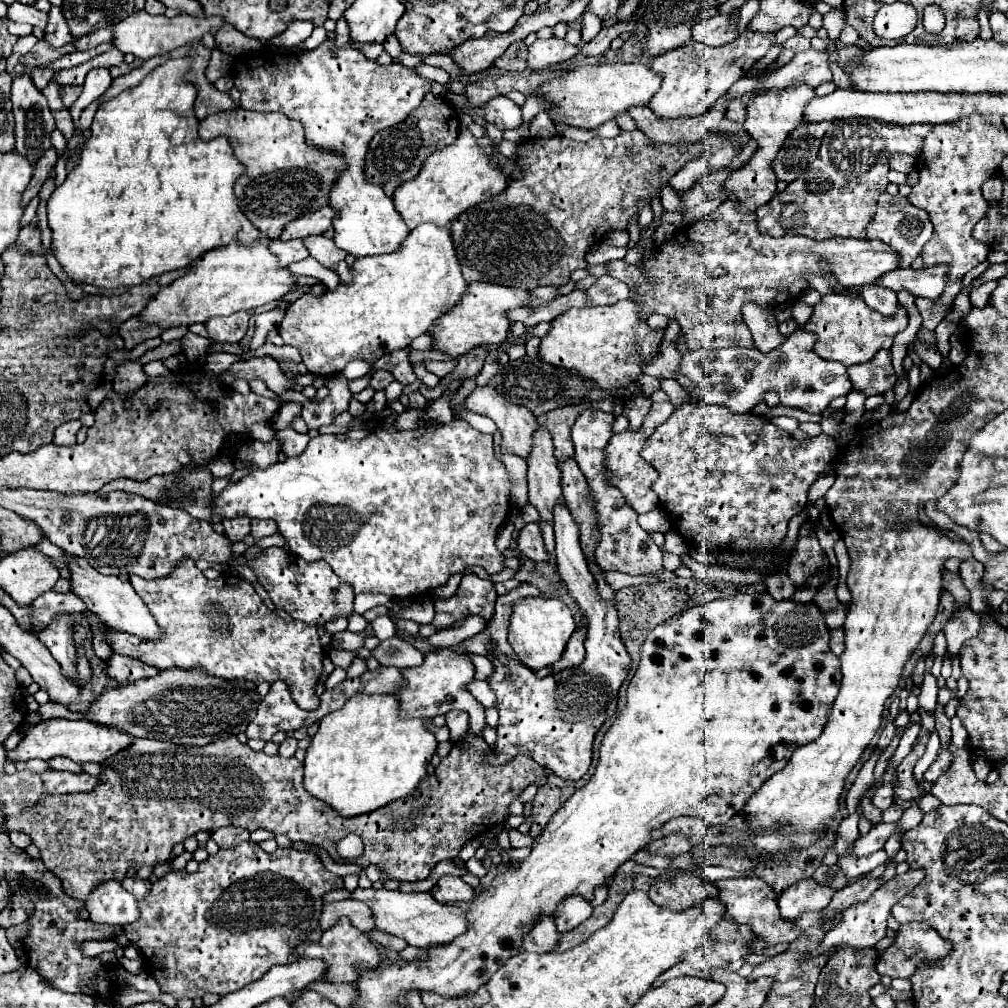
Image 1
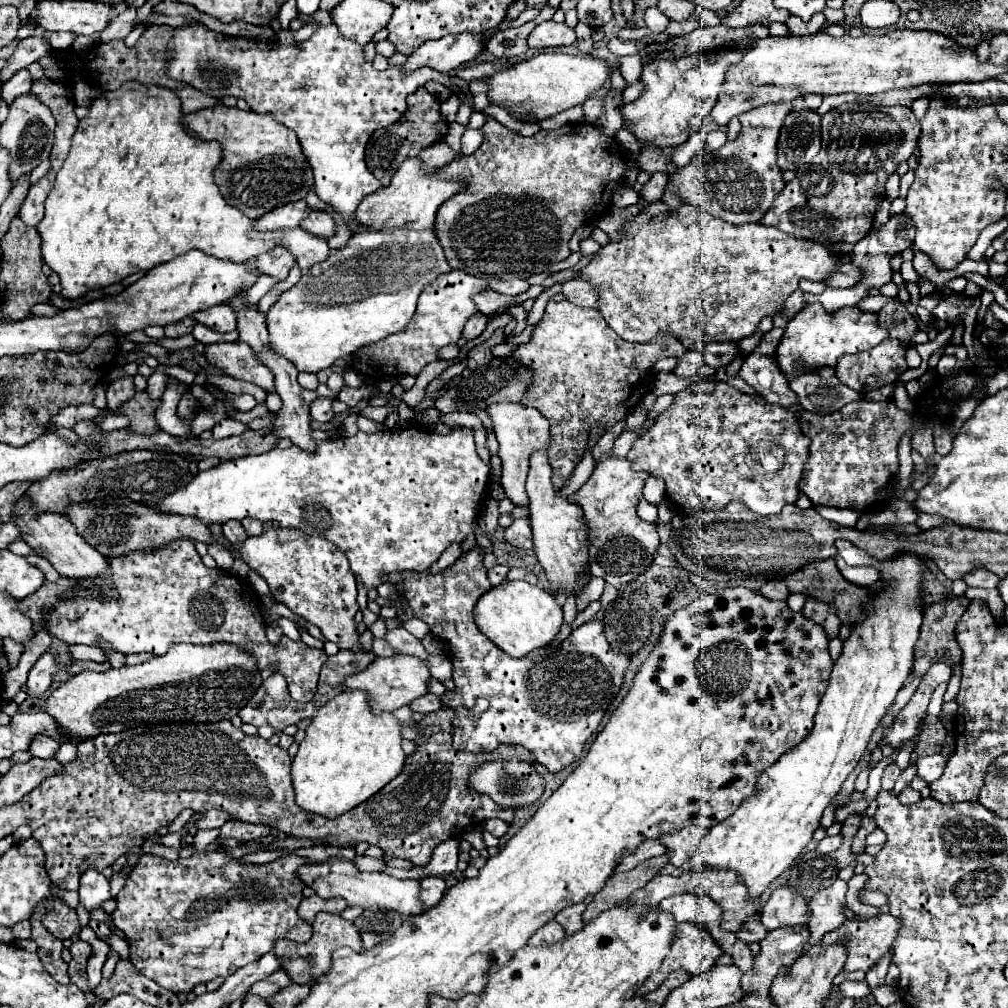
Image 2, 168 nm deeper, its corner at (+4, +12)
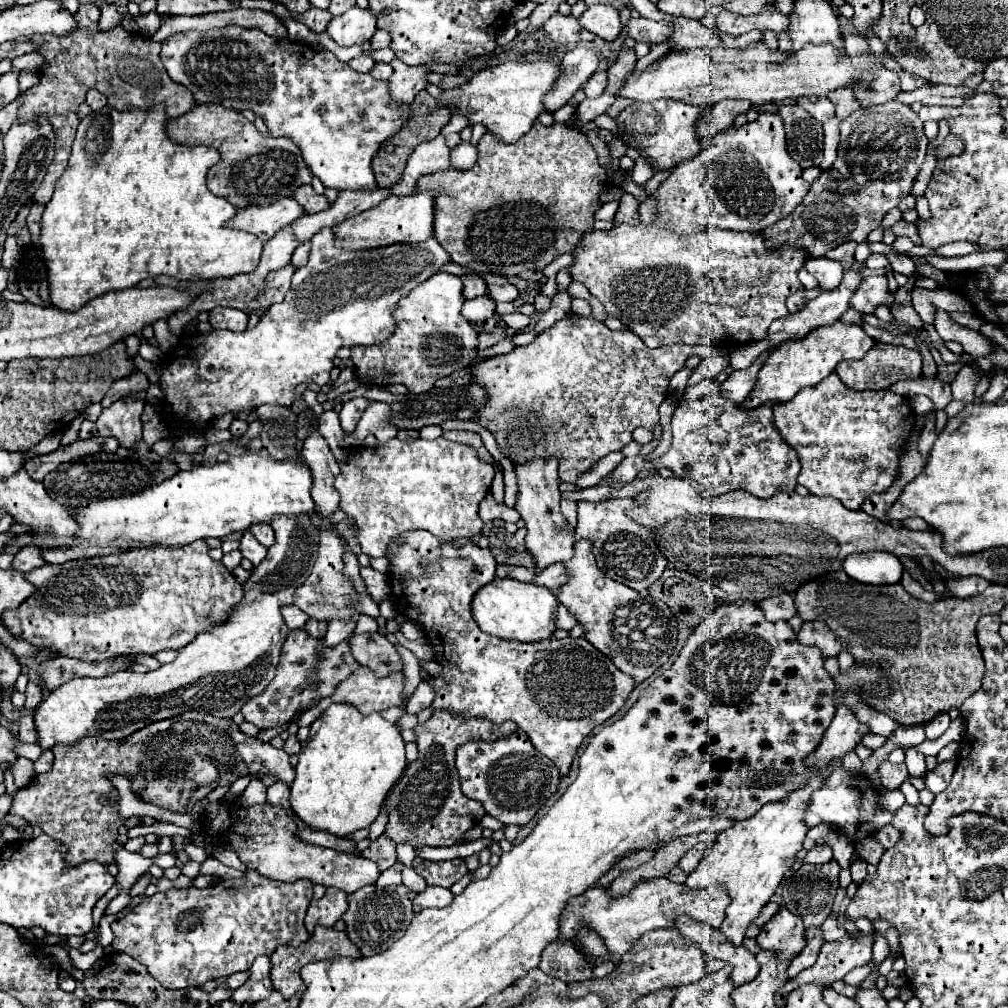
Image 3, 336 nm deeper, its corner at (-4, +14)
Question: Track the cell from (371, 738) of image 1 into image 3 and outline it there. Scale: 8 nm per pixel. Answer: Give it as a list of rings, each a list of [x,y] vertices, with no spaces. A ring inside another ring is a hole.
[[[332,703],[310,725],[310,737],[306,743],[302,743],[296,779],[290,787],[290,805],[294,813],[316,831],[328,831],[338,837],[354,833],[374,823],[388,791],[402,777],[406,765],[408,761],[404,753],[404,741],[394,723],[386,721],[380,713],[362,715],[350,703]]]

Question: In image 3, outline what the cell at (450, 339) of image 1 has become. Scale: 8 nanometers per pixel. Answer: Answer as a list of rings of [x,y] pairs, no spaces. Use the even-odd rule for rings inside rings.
[[[436,273],[408,297],[404,297],[394,311],[398,329],[392,337],[378,345],[354,347],[352,363],[356,365],[356,377],[362,385],[394,385],[402,383],[410,393],[424,393],[434,387],[436,379],[448,377],[450,373],[464,369],[476,357],[476,329],[460,313],[464,295],[462,279],[450,273]]]

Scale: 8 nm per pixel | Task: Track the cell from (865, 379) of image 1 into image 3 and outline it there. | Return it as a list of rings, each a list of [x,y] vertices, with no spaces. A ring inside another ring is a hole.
[[[876,343],[874,349],[870,349],[866,353],[864,359],[858,361],[842,361],[836,367],[838,377],[842,379],[842,383],[850,389],[856,391],[866,391],[866,389],[888,389],[892,383],[900,381],[900,379],[918,379],[922,373],[922,359],[920,353],[902,345],[886,345],[886,343]]]

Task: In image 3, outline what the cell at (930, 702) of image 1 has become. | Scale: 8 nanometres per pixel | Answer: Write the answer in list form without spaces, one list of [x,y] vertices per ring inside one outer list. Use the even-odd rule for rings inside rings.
[[[908,777],[904,783],[902,783],[900,791],[902,791],[902,795],[906,797],[906,803],[908,803],[908,805],[918,805],[918,803],[920,803],[920,799],[918,799],[918,791],[912,787],[910,777]]]

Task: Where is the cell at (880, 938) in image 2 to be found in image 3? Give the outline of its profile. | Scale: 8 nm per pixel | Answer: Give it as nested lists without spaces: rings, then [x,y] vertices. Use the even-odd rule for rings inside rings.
[[[872,933],[844,935],[842,939],[824,943],[822,949],[820,949],[818,961],[786,983],[782,999],[786,997],[786,993],[790,993],[792,989],[796,989],[804,983],[832,985],[834,981],[844,979],[844,975],[850,969],[868,965],[870,959],[872,959],[872,945],[874,945]]]

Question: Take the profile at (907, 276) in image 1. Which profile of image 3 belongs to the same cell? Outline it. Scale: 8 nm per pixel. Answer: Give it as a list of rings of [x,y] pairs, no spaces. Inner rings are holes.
[[[820,257],[820,259],[810,259],[806,263],[806,269],[810,275],[814,275],[820,283],[822,289],[834,289],[840,285],[844,269],[840,265],[840,261],[828,259],[828,257]]]

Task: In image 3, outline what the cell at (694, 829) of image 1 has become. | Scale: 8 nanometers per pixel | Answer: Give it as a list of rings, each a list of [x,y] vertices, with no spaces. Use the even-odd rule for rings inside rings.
[[[698,843],[696,847],[692,847],[682,859],[680,859],[680,867],[682,867],[682,871],[684,873],[690,873],[694,867],[696,867],[696,863],[702,859],[702,855],[706,853],[706,849],[708,849],[708,845],[706,843]]]

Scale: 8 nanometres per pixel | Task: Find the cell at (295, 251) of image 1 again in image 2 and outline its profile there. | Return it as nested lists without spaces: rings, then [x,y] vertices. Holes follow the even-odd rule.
[[[274,247],[272,251],[256,257],[256,267],[264,275],[274,277],[276,281],[284,281],[294,263],[296,263],[296,259],[284,247]]]

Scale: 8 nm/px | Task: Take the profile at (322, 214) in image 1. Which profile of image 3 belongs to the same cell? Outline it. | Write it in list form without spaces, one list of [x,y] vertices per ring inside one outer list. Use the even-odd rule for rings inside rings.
[[[286,197],[282,201],[276,201],[274,205],[238,209],[238,217],[234,217],[226,225],[232,229],[254,233],[256,237],[268,241],[270,237],[274,237],[274,233],[278,233],[280,229],[284,229],[302,215],[304,215],[304,207],[292,197]]]

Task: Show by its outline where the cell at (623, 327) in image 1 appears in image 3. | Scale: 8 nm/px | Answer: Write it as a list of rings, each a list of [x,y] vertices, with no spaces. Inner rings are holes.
[[[570,313],[544,329],[530,345],[516,347],[506,355],[486,359],[472,367],[474,381],[482,381],[482,385],[486,385],[486,393],[490,393],[486,409],[482,409],[474,421],[494,433],[498,447],[512,463],[526,461],[526,457],[534,457],[534,453],[546,453],[546,449],[554,449],[560,459],[560,479],[564,483],[576,483],[578,477],[590,471],[596,461],[628,445],[636,427],[654,429],[658,425],[658,407],[666,397],[670,377],[684,367],[684,361],[690,355],[714,357],[722,355],[722,351],[706,345],[648,349],[630,329],[612,331],[592,315],[584,317]]]

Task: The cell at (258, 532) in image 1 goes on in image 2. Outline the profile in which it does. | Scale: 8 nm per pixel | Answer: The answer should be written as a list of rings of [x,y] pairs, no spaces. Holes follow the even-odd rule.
[[[244,519],[242,525],[244,525],[248,535],[260,535],[270,527],[270,523],[262,523],[262,521],[256,521],[256,519]]]

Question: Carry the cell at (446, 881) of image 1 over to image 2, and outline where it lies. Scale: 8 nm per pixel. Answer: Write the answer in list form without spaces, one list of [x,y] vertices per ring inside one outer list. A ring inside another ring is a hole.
[[[424,877],[420,881],[420,887],[422,887],[422,903],[426,903],[428,909],[438,905],[446,891],[446,883],[440,877]]]

